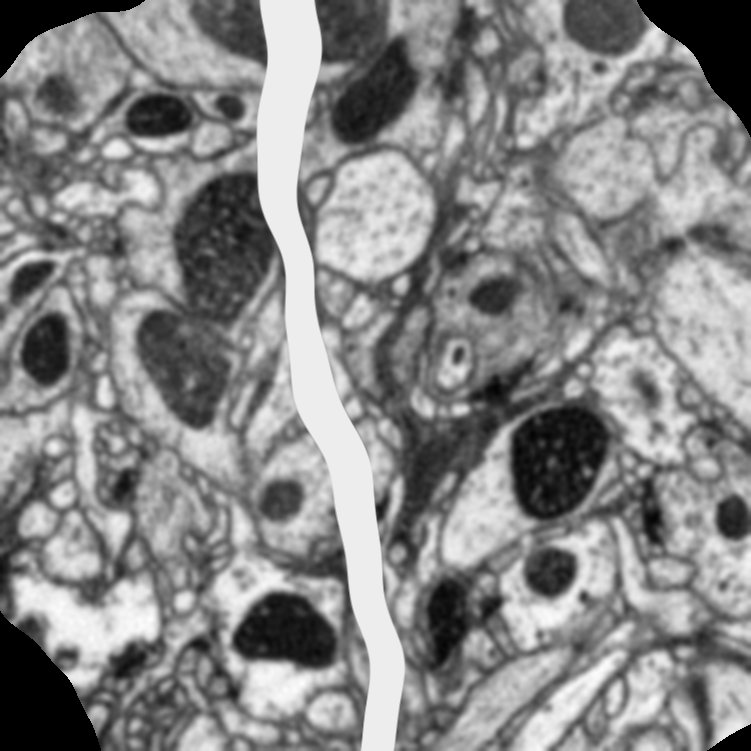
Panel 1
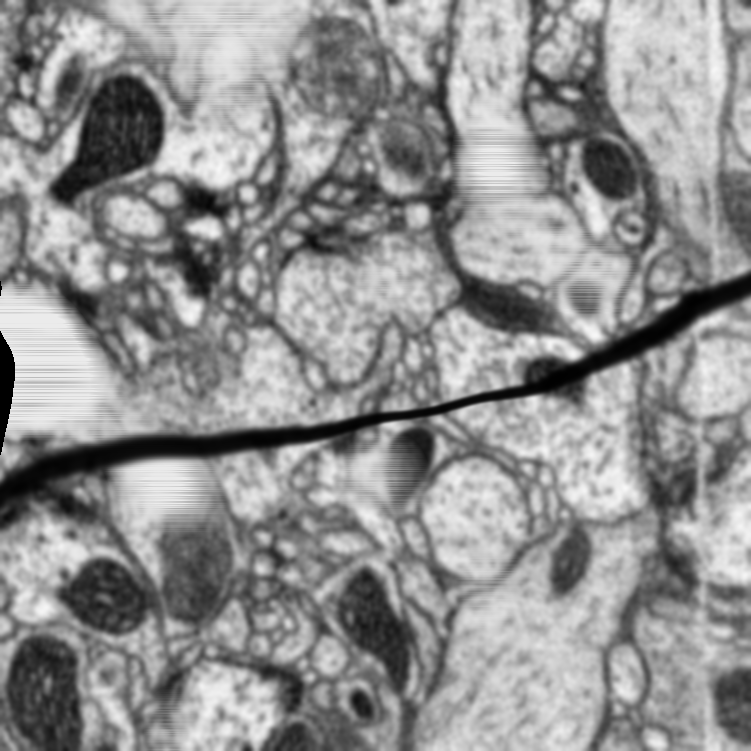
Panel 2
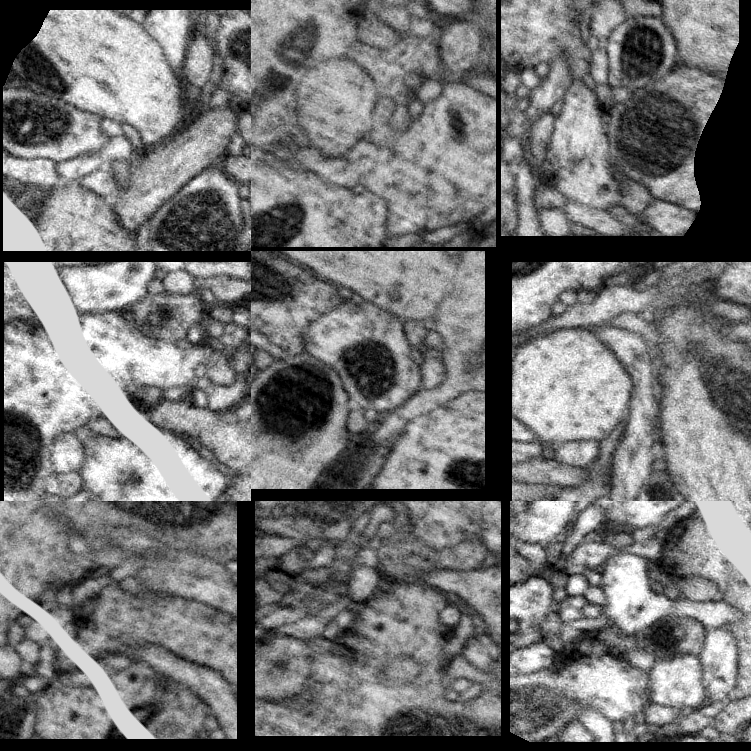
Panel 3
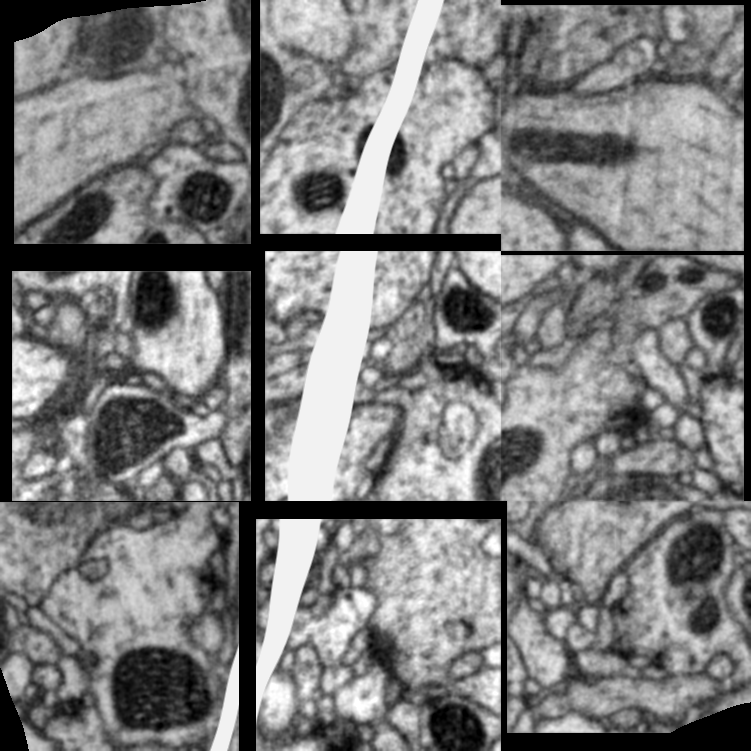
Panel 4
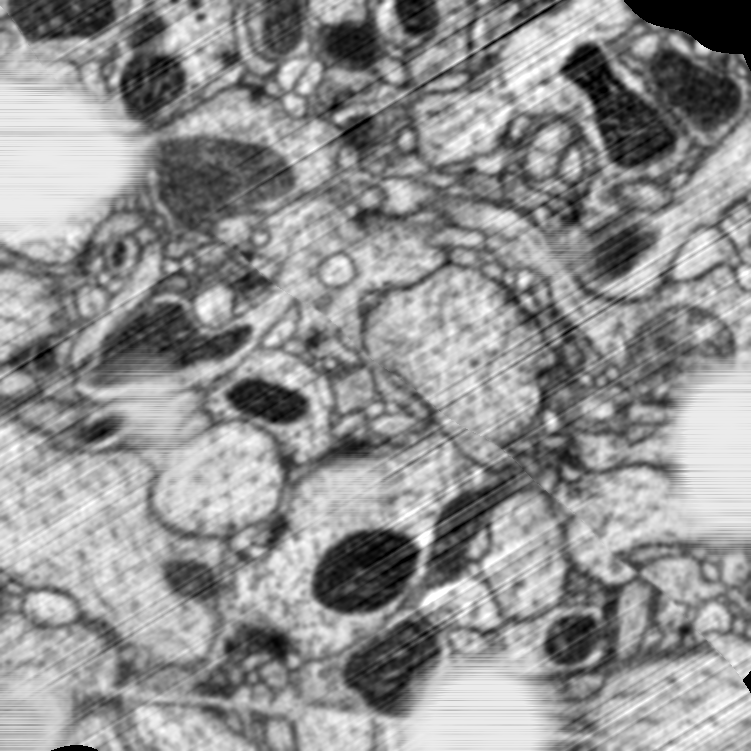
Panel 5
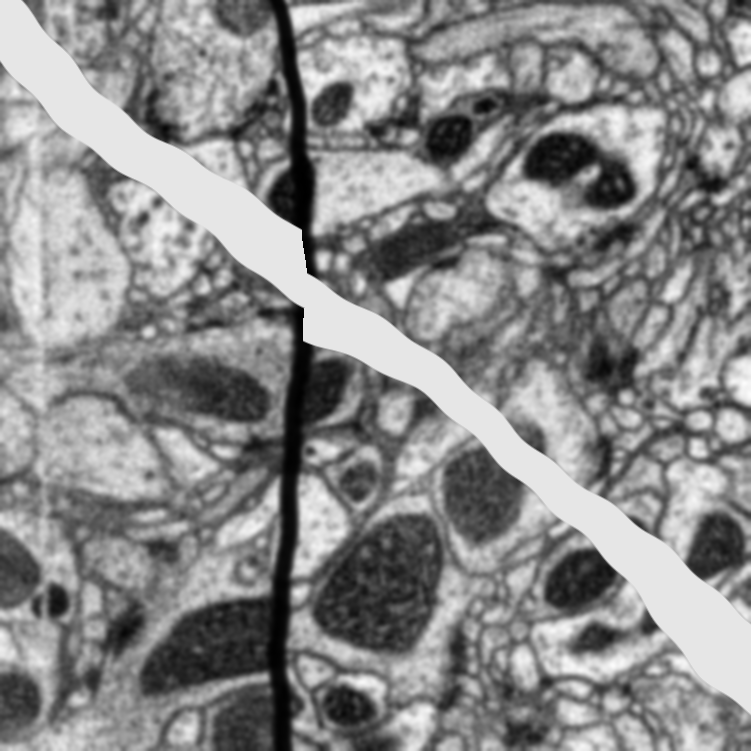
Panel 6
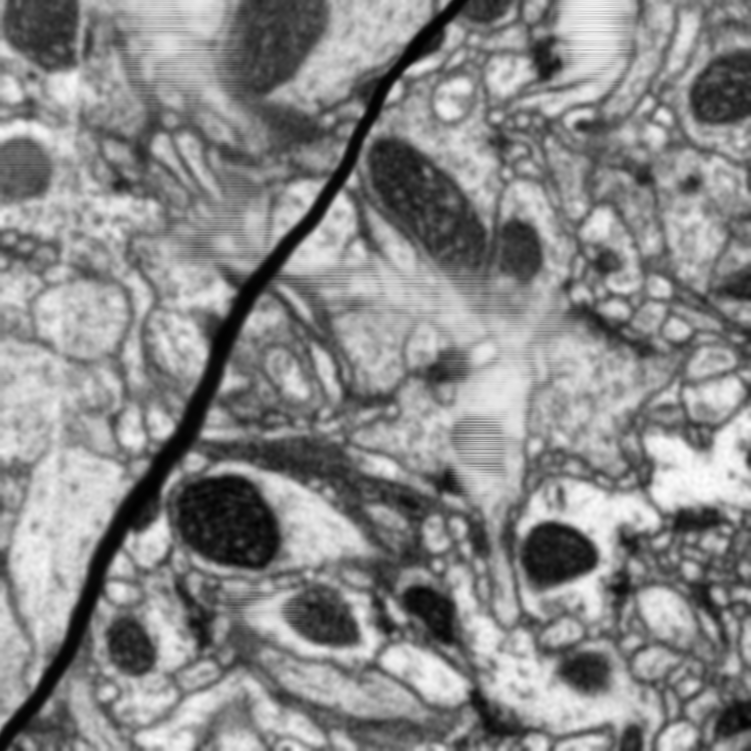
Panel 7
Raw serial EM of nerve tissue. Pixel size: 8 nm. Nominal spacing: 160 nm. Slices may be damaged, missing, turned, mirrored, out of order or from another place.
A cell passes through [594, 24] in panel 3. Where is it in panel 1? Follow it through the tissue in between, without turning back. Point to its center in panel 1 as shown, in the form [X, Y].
[211, 136]

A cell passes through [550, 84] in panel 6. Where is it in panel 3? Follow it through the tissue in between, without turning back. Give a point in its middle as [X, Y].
[68, 452]

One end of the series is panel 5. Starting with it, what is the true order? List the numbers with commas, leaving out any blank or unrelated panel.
5, 2, 4, 3, 7, 1, 6

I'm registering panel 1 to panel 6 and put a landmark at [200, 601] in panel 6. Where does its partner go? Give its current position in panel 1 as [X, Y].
[433, 98]

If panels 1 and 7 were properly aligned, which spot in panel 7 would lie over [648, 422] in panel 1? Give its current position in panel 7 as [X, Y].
[144, 525]

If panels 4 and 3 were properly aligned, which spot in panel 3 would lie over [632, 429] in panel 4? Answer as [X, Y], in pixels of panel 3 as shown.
[514, 64]

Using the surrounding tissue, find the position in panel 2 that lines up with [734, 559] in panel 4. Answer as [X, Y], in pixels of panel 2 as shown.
[94, 636]

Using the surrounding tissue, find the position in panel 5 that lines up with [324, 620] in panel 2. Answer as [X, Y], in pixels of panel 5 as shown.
[136, 313]

